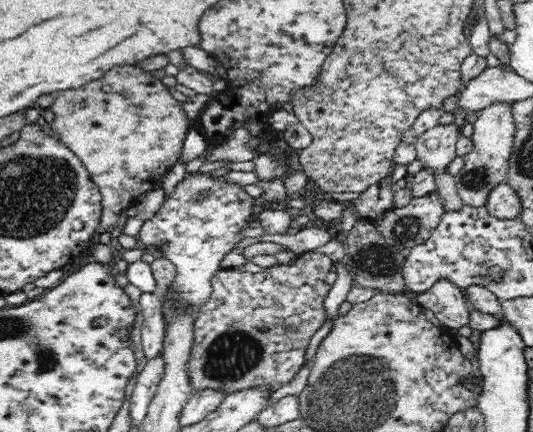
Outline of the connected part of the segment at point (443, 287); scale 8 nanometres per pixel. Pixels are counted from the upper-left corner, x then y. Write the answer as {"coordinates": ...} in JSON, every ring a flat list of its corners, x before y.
{"coordinates":[[439,281,429,291,417,295,417,303,430,309,448,330,458,330,468,325,470,310,463,290,450,281]]}

